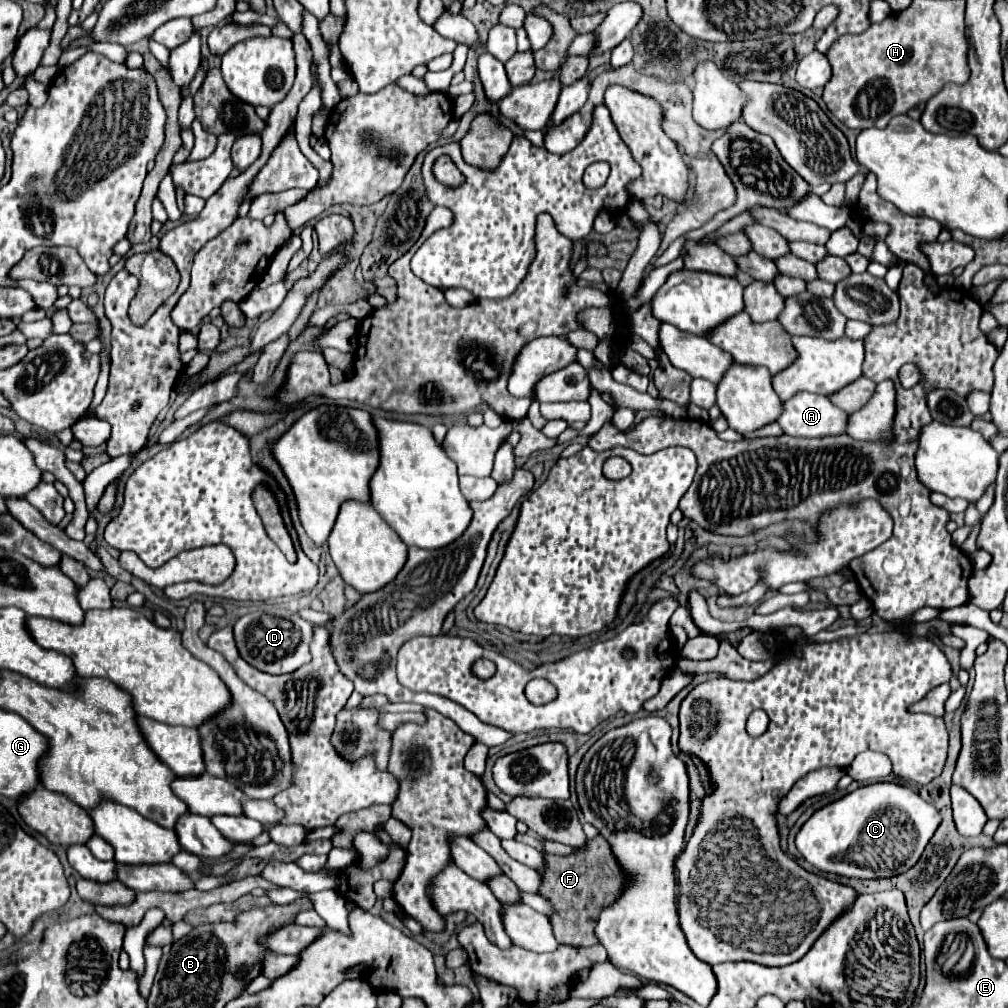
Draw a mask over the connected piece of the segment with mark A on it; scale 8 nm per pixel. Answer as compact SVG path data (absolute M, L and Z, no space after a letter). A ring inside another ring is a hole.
M797 393L783 403L785 411L777 419L785 435L791 437L829 437L847 433L849 415L835 407L827 397L815 393Z

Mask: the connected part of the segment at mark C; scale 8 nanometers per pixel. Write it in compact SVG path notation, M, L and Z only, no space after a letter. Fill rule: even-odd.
M871 783L815 811L795 835L803 859L823 873L881 879L911 869L941 823L939 811L907 785Z

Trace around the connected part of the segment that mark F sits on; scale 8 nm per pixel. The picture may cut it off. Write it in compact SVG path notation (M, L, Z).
M599 835L593 841L587 841L587 845L577 855L559 857L549 853L545 859L547 869L541 873L543 885L539 895L547 897L555 907L555 915L551 917L555 939L559 943L579 947L597 945L599 939L595 937L595 921L599 919L599 913L611 905L611 901L619 899L619 893L627 883L627 873L623 873L623 867L619 861L615 861L611 845L607 845L607 841Z

